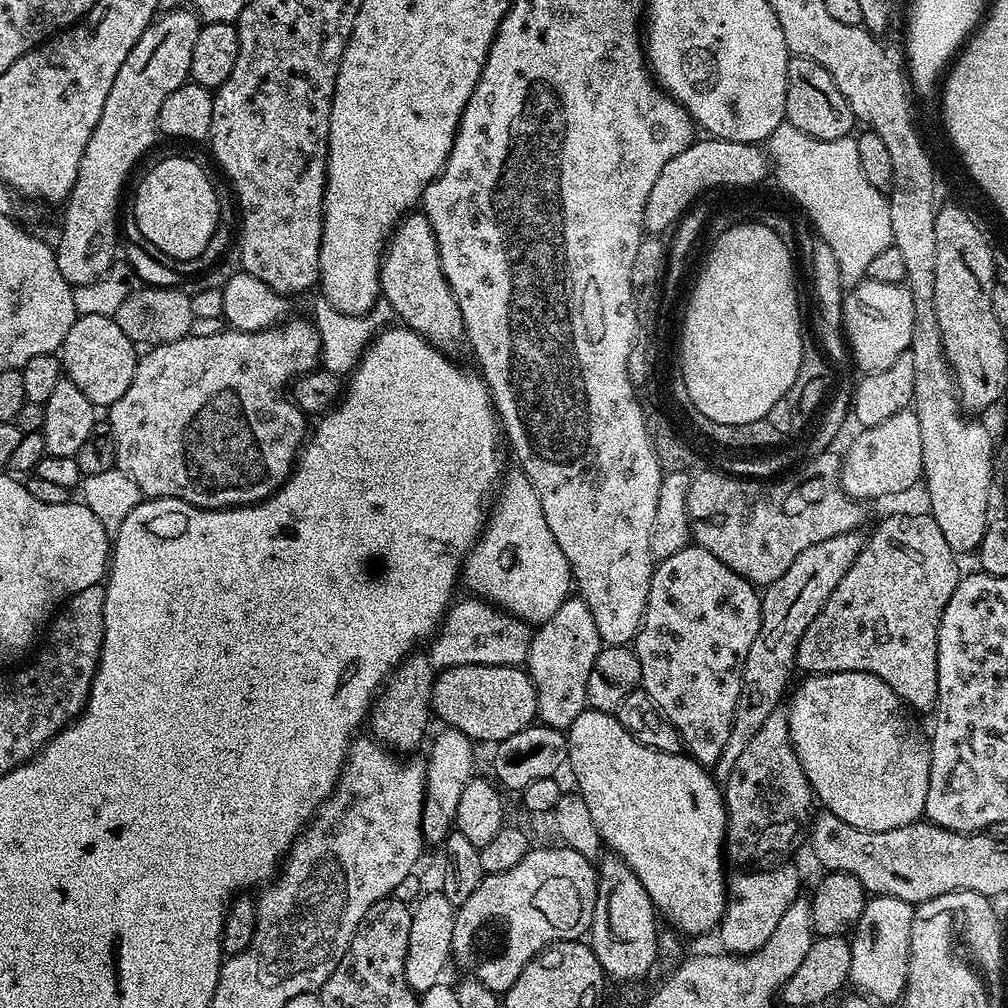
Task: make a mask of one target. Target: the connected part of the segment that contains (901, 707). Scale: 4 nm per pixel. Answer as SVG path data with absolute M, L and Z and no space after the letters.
M821 672L819 674L808 674L803 677L804 681L800 685L795 685L794 691L791 693L790 699L786 704L788 713L788 729L790 730L790 738L792 739L792 749L798 754L798 762L802 762L802 770L806 774L806 778L810 782L815 799L820 800L827 811L832 812L838 818L842 818L842 822L850 822L850 826L858 826L858 830L894 830L898 826L906 826L907 824L915 824L924 815L924 807L926 806L926 790L930 786L930 758L932 757L932 749L929 741L919 732L918 729L912 728L912 724L908 721L910 715L909 709L904 701L898 698L898 694L894 694L894 690L890 690L890 686L886 686L886 682L882 682L882 678L878 678L874 674L866 674L865 672Z

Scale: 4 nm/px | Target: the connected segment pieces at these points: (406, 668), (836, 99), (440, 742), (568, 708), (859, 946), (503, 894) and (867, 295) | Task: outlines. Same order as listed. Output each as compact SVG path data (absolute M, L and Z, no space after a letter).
M417 650L407 656L384 681L382 691L377 695L370 709L371 732L375 739L385 745L401 744L404 748L416 748L424 740L428 732L428 719L433 719L431 704L432 684L437 673L431 658L423 651Z
M793 55L788 58L784 114L787 123L819 140L837 140L843 136L852 136L852 124L857 123L856 116L850 110L850 102L842 98L842 90L834 86L834 78L830 78L827 70L810 58Z
M445 727L436 736L432 749L426 755L426 767L428 770L428 785L426 786L423 834L429 845L443 845L449 832L453 831L458 810L458 798L462 798L462 790L473 779L472 772L472 748L473 741L458 729Z
M569 598L554 610L549 620L535 629L528 650L526 671L536 685L537 717L548 728L566 730L588 708L588 683L594 658L598 658L602 641L590 606L579 598Z
M872 896L865 903L854 929L860 940L853 939L852 969L848 975L851 987L877 1005L892 1004L901 999L908 985L910 970L910 930L916 909L910 902L893 896Z
M533 847L526 854L526 858L522 858L522 862L518 862L518 866L513 866L510 870L499 872L493 876L485 875L484 881L478 886L478 890L474 890L474 894L470 894L470 898L466 898L466 902L457 907L456 921L454 922L454 942L452 943L452 960L454 964L457 964L464 971L464 974L467 974L473 980L482 982L482 986L486 986L491 992L497 994L507 992L510 986L514 986L514 978L518 978L518 974L522 974L526 962L533 960L543 948L556 943L557 940L581 939L592 925L592 919L595 916L597 869L594 867L593 861L584 857L583 854L576 852L570 847L557 847Z
M866 278L860 281L860 283L853 285L847 291L842 308L842 326L852 362L853 364L855 362L855 364L860 368L859 371L861 373L867 374L870 372L877 373L878 370L886 370L887 366L890 366L891 363L893 363L896 358L900 357L904 351L907 351L911 347L912 336L913 336L913 298L909 293L908 288L905 285L874 282L873 280L869 280Z

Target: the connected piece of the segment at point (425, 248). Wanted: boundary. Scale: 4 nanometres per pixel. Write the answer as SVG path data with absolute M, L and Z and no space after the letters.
M413 211L396 225L380 262L380 290L403 327L414 330L445 354L458 347L460 340L462 344L465 339L462 310L444 277L438 242L423 211Z

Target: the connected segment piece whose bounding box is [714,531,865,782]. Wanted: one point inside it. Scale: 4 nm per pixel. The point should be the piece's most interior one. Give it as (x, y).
(788, 605)

